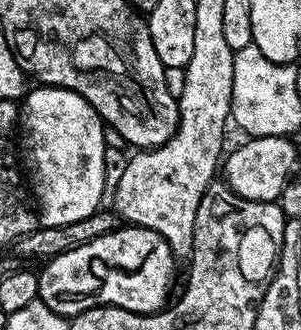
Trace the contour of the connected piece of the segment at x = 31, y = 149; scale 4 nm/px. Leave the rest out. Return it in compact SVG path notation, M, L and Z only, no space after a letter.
M63 87L36 88L26 92L19 112L17 131L23 134L21 163L29 180L38 222L44 227L73 225L73 221L85 221L85 217L100 210L105 185L102 139L105 124L85 97Z

